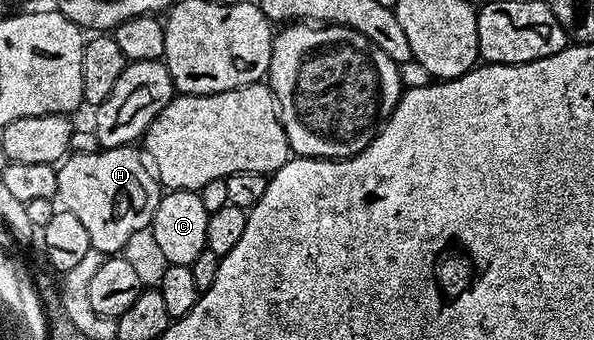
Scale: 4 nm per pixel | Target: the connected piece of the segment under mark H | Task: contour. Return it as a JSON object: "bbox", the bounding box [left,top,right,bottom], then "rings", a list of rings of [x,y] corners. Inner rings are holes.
{"bbox":[57,145,163,257],"rings":[[[130,145],[73,153],[57,167],[60,206],[79,217],[87,229],[87,237],[91,237],[92,250],[102,251],[107,257],[124,252],[121,250],[128,245],[129,238],[152,224],[163,194],[158,176],[137,149]]]}

